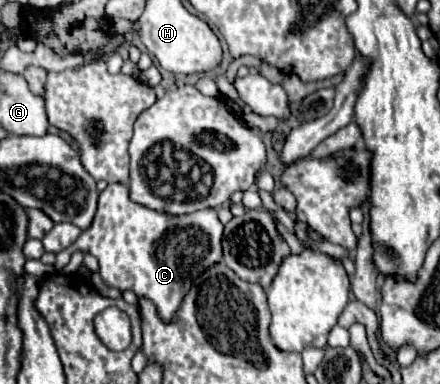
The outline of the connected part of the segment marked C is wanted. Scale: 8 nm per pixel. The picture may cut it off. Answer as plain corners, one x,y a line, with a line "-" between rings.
108,184
108,188
98,198
98,212
92,226
78,236
72,248
80,248
98,258
98,274
108,288
118,288
120,292
132,290
136,296
146,298
156,306
162,322
172,322
178,306
182,306
186,290
190,290
194,282
194,276
202,274
202,270
208,270
210,266
214,266
214,262
222,260
222,222
218,220
214,208
182,216
170,216
150,210
130,198
128,186

